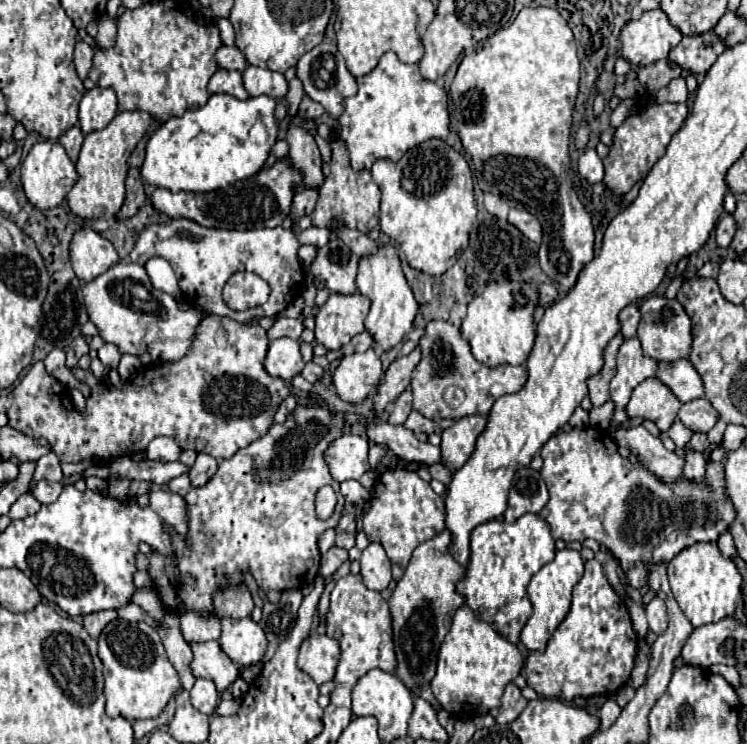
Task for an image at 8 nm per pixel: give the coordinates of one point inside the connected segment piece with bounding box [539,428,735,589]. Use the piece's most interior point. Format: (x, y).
(592, 486)

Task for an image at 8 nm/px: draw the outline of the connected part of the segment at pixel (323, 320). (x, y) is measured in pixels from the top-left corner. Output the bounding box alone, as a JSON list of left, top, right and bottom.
[315,292,371,350]

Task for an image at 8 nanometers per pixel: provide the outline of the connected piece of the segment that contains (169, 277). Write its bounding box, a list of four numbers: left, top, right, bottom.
[145,258,181,298]

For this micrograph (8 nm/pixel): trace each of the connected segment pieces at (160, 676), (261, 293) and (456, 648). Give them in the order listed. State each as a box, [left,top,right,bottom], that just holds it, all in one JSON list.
[[99,618,181,722],[225,272,269,310],[431,606,523,718]]

